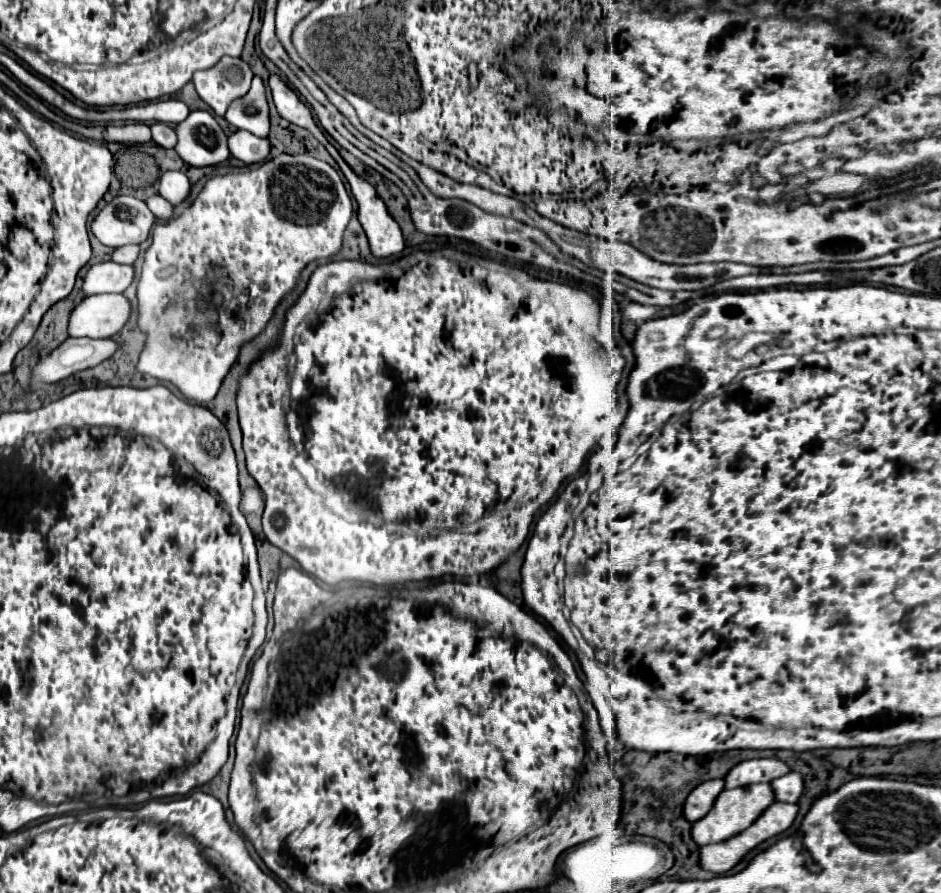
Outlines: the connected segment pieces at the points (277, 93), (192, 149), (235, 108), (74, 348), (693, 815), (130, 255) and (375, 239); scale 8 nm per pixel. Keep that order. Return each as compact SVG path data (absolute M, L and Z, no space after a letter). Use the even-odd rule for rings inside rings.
M279 76L269 78L269 88L271 88L273 102L275 102L281 118L285 118L287 122L291 122L295 126L301 126L301 128L309 130L317 140L323 140L323 142L327 140L323 136L323 132L319 130L319 126L315 124L315 120L311 116L311 110L299 100L299 96Z
M205 110L191 112L181 124L177 124L175 132L175 152L191 166L215 166L229 156L225 132Z
M259 76L253 78L251 90L245 96L233 100L233 106L229 106L225 112L225 120L231 126L261 138L269 134L269 106L265 98L265 86Z
M67 338L59 348L41 358L33 370L33 382L59 382L75 372L97 366L99 362L113 356L119 346L113 340L93 340L93 338Z
M707 780L707 782L699 784L697 788L693 788L683 804L685 818L689 822L697 822L699 818L703 818L711 810L711 806L713 806L715 798L721 794L721 790L723 790L723 780Z
M121 246L121 248L113 250L111 260L117 264L133 264L137 254L139 254L139 246Z
M361 178L361 188L351 188L351 192L359 204L359 222L369 238L371 254L375 258L401 254L405 244L399 224L389 216L375 188Z

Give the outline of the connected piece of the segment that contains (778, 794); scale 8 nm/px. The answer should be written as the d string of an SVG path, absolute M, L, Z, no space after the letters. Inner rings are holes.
M789 772L789 774L773 780L771 788L775 792L775 800L777 802L797 802L799 796L801 796L801 792L803 792L801 774Z

